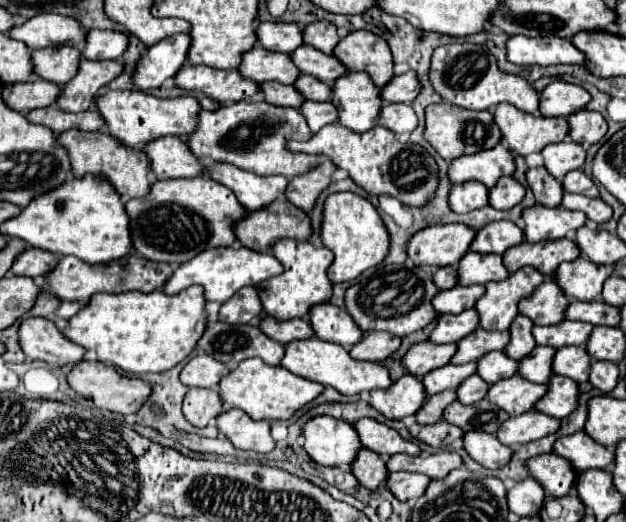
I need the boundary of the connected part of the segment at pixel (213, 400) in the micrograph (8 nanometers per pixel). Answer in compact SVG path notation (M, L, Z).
M188 389L182 401L182 413L194 427L206 427L208 421L224 411L216 389Z

